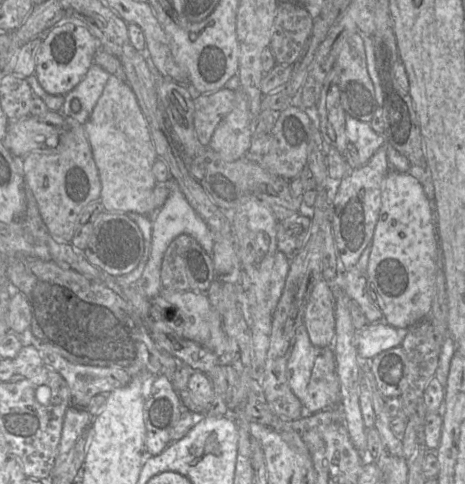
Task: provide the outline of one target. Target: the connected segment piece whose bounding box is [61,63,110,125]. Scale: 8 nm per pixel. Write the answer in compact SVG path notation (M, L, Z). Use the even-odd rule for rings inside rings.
M92 64L80 83L64 95L64 103L61 113L64 117L70 117L81 125L89 119L96 106L110 74L97 64ZM77 99L81 104L78 112L71 109L72 100Z

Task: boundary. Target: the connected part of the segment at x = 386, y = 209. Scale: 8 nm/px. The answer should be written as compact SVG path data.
M389 170L381 194L381 209L371 241L367 276L378 294L386 323L408 329L427 317L432 307L438 259L435 208L421 183L408 172Z

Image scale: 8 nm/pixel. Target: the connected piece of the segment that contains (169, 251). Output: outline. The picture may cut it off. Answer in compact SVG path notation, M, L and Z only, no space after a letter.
M180 234L167 247L160 269L162 288L206 293L215 279L211 256L187 234Z

